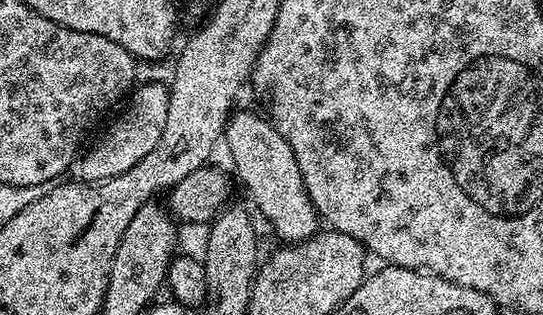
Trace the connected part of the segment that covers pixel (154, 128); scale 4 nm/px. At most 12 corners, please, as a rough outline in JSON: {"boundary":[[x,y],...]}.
{"boundary":[[143,83],[78,163],[83,182],[134,169],[158,145],[169,88]]}

